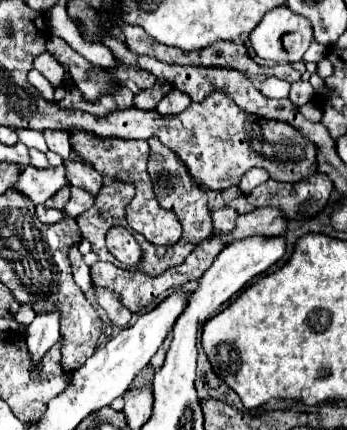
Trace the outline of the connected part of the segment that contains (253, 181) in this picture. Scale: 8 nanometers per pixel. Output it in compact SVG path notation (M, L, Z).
M252 168L252 170L248 170L248 172L242 176L238 188L240 188L242 194L248 194L248 192L254 190L256 186L264 184L268 178L270 178L270 176L268 176L268 172L266 172L264 168Z

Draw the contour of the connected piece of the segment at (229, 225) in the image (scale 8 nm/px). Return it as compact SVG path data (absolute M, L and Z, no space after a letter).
M216 208L210 212L212 216L212 228L214 232L230 232L236 224L236 218L238 218L238 212L234 208Z

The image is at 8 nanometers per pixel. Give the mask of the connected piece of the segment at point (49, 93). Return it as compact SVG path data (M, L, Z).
M32 70L32 72L28 74L28 80L40 90L40 94L42 94L48 102L54 102L54 88L52 88L52 84L50 84L38 70Z

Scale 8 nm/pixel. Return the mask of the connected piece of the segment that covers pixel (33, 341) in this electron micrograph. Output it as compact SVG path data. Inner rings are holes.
M58 312L40 314L28 326L28 330L26 330L26 346L28 346L32 362L40 364L42 356L60 340L58 316L60 316Z

